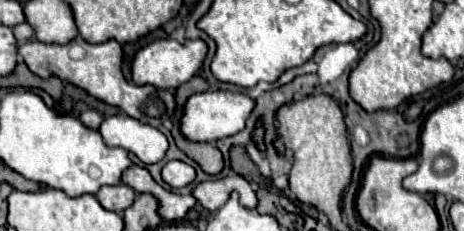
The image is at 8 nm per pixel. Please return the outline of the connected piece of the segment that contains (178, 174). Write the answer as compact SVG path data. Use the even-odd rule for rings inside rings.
M172 161L164 167L162 171L162 179L166 181L172 189L182 189L186 185L190 185L196 179L196 171L192 165L184 165L180 161Z

